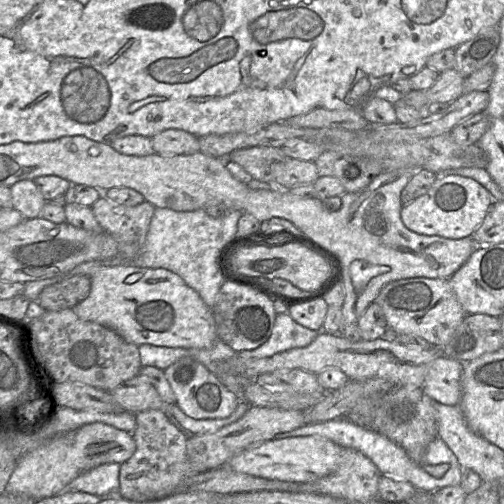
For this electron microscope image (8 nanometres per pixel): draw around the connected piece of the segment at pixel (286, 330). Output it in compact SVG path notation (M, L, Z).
M289 313L277 314L269 339L261 346L240 353L244 358L267 358L295 348L308 346L319 332L308 329L295 322Z

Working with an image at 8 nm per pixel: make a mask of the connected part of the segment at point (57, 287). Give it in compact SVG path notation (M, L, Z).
M75 275L45 287L36 302L46 311L73 309L88 297L90 290L90 277Z

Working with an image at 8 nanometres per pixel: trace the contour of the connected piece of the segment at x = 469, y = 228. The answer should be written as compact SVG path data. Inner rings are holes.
M446 174L439 176L426 194L402 206L401 220L409 230L418 234L461 239L472 236L493 202L489 191L474 179Z

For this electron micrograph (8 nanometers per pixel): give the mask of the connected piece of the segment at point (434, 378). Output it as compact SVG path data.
M440 356L429 366L422 389L435 402L458 405L462 397L464 363Z

